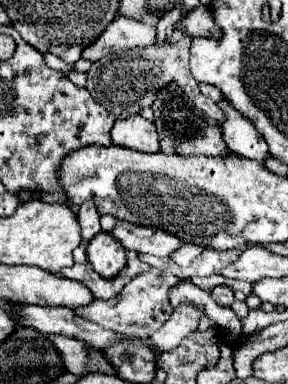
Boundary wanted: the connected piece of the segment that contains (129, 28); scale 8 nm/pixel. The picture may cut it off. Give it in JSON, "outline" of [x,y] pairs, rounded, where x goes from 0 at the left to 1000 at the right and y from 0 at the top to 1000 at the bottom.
{"outline":[[[399,44],[392,60],[344,91],[330,112],[295,122],[288,154],[344,159],[351,148],[406,133],[406,128],[469,128],[469,122],[517,122],[545,107],[545,81],[524,65],[469,55],[455,44]]]}

